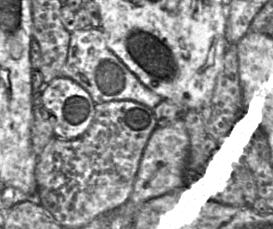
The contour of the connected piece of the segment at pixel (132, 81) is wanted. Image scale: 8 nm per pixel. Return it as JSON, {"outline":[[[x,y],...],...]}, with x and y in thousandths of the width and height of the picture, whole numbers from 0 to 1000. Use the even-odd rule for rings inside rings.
{"outline":[[[370,122],[282,127],[260,144],[249,249],[220,336],[253,341],[308,384],[348,454],[480,437],[564,476],[597,437],[520,367],[392,205]]]}

